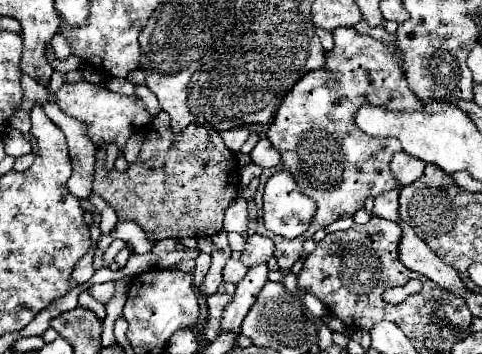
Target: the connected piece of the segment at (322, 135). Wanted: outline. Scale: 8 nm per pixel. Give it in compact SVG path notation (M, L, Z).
M337 27L333 31L335 47L327 51L325 65L317 71L299 79L299 83L285 95L267 137L273 147L281 153L281 163L275 167L277 171L289 171L297 179L297 187L305 191L315 203L317 211L313 223L305 235L297 239L281 239L263 225L263 193L265 181L273 175L273 169L263 169L261 183L255 193L258 226L256 233L271 237L275 243L275 257L283 271L289 271L295 261L299 261L303 249L303 241L309 239L319 229L343 215L353 215L357 209L365 207L369 197L377 197L383 191L397 187L389 171L389 163L401 145L397 139L379 139L369 137L361 129L357 129L353 115L359 103L371 99L375 105L385 107L405 107L405 109L421 109L421 101L409 91L403 69L397 63L395 47L391 43L383 43L371 35L359 35L351 27Z

